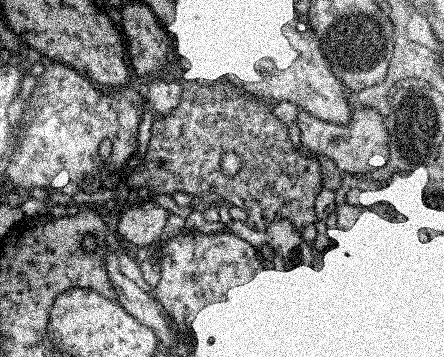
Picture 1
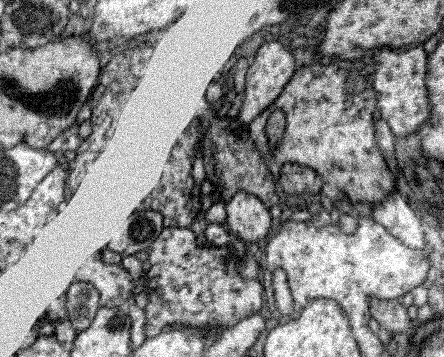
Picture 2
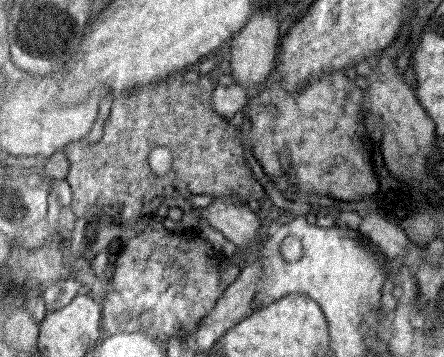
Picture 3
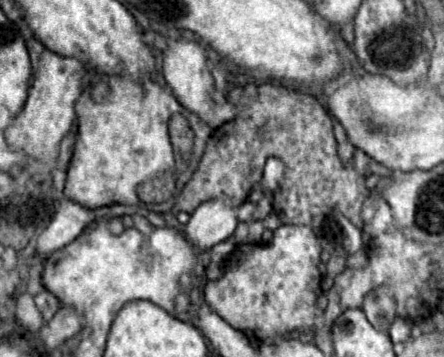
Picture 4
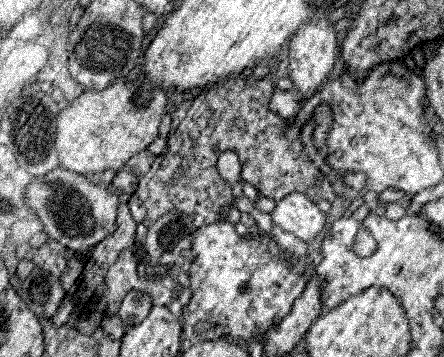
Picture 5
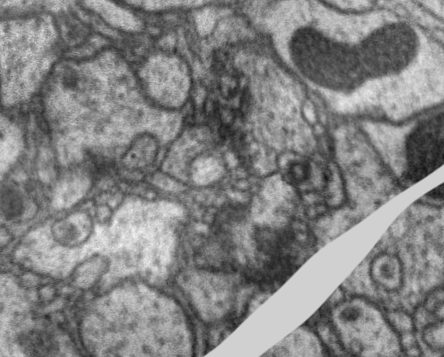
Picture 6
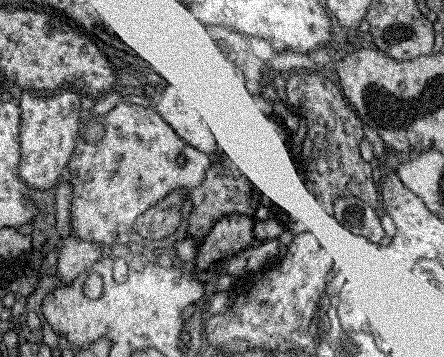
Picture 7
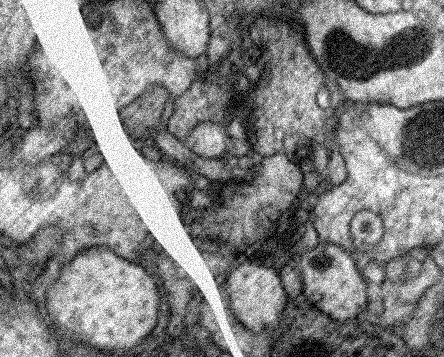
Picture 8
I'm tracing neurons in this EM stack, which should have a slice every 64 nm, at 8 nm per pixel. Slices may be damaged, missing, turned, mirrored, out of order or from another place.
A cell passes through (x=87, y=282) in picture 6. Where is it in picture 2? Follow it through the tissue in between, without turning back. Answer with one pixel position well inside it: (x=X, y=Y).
(x=389, y=314)

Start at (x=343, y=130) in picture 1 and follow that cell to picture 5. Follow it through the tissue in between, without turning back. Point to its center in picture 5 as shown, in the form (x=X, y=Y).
(x=99, y=131)

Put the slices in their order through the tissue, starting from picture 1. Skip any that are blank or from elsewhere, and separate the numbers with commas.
1, 3, 5, 4, 2, 7, 8, 6

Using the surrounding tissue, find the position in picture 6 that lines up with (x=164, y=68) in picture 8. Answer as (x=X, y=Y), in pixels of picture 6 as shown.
(x=153, y=120)

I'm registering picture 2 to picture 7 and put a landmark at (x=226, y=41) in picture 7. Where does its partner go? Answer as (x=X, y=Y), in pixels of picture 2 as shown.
(x=258, y=42)

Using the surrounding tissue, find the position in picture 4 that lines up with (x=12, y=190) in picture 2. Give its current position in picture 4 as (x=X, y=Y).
(x=419, y=216)

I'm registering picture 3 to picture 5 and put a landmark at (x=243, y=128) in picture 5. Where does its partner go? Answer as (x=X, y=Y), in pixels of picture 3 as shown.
(x=179, y=123)

